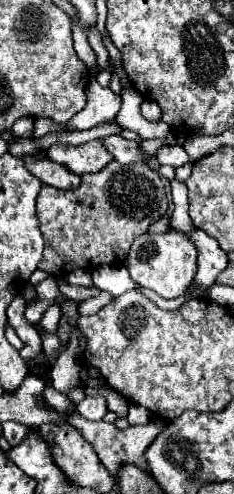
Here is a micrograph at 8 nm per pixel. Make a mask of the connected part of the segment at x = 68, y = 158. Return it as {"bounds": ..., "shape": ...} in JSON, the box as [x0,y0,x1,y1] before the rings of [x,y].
{"bounds":[46,140,112,174],"shape":[[[90,140],[80,146],[70,146],[70,144],[52,144],[46,154],[50,160],[64,164],[70,168],[74,174],[92,174],[102,170],[108,162],[112,162],[112,154],[106,150],[104,140]]]}

